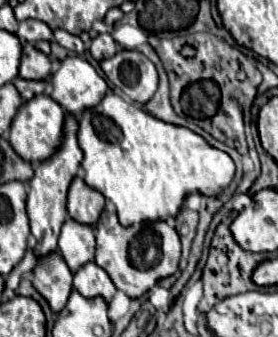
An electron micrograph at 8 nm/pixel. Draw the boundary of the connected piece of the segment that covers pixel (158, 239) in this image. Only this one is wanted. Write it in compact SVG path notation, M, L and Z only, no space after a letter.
M103 209L99 221L95 223L97 253L95 263L103 267L117 289L129 297L141 297L149 291L159 279L169 277L177 271L181 257L181 243L177 231L167 221L155 223L137 223L123 227L113 209Z

